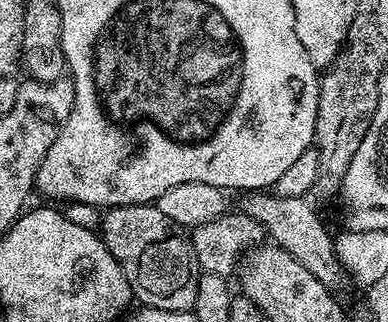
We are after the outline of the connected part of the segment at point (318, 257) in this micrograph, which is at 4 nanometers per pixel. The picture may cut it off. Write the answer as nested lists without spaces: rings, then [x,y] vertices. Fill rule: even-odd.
[[[268,190],[250,191],[244,196],[240,210],[247,217],[259,221],[264,227],[268,238],[276,246],[283,248],[311,277],[315,277],[323,286],[336,289],[341,282],[346,282],[347,276],[341,263],[337,260],[337,244],[334,236],[329,236],[323,220],[317,216],[317,211],[305,197],[283,197]],[[270,194],[270,195],[269,195]]]

